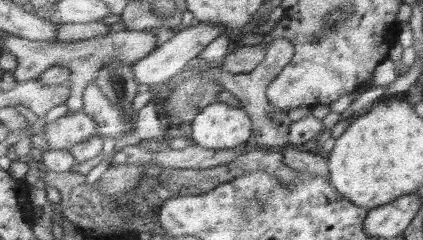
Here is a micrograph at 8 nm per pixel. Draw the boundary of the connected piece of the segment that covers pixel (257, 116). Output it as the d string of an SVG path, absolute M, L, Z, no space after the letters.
M275 39L269 43L265 49L265 56L261 62L248 74L231 74L221 68L219 61L216 63L202 63L193 64L193 74L199 73L202 77L210 79L219 84L224 90L227 90L237 101L238 107L241 107L249 116L252 129L251 143L257 143L264 149L283 149L288 147L288 129L292 122L287 118L286 111L282 109L271 107L267 101L264 91L267 84L281 71L281 68L290 61L292 56L292 46L285 39Z

